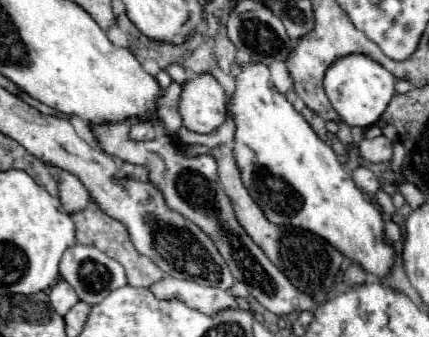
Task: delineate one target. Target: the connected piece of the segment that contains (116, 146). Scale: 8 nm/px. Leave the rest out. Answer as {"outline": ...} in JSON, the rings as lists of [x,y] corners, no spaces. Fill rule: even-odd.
{"outline":[[[125,120],[119,124],[101,124],[93,126],[97,144],[111,156],[117,156],[125,162],[139,164],[149,170],[149,182],[163,194],[167,206],[177,214],[185,216],[187,220],[195,222],[217,246],[219,254],[227,262],[235,280],[243,282],[249,294],[263,304],[269,312],[277,316],[285,316],[293,310],[311,310],[317,308],[315,300],[299,290],[287,280],[287,276],[263,254],[263,250],[249,238],[243,226],[237,222],[231,198],[225,194],[223,186],[219,184],[217,164],[211,156],[185,156],[185,152],[169,138],[169,150],[163,150],[163,142],[133,142],[129,138],[129,128],[133,120]]]}

